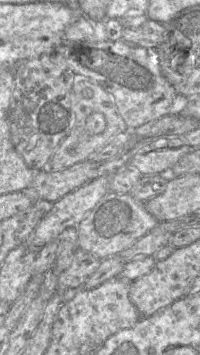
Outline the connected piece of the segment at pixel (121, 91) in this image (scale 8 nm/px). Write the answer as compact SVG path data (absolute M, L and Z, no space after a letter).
M122 39L64 41L54 52L60 53L65 58L67 65L76 75L85 76L96 82L114 97L117 110L128 127L127 130L153 124L169 114L177 92L163 75L158 54L154 48L129 45Z

